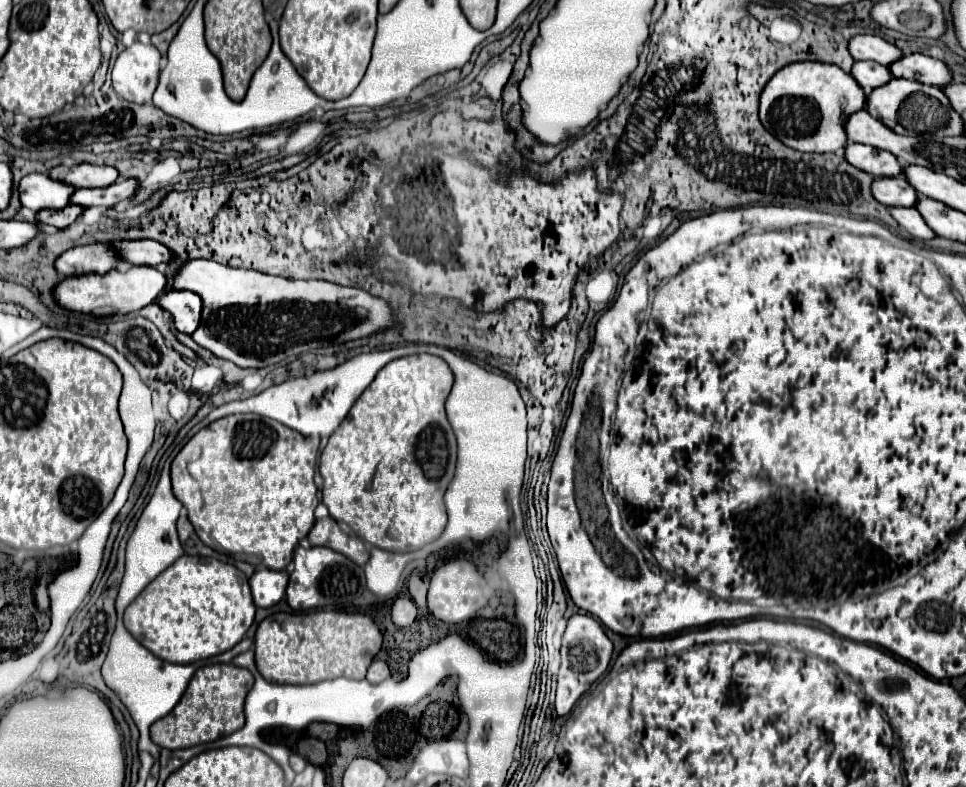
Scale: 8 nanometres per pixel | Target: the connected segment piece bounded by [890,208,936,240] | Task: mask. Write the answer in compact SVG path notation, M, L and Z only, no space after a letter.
M890 208L890 214L894 216L894 220L906 228L914 238L920 240L932 240L936 238L936 234L932 232L932 228L924 222L924 218L918 214L916 208Z

